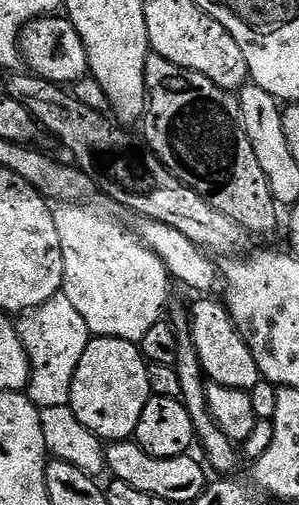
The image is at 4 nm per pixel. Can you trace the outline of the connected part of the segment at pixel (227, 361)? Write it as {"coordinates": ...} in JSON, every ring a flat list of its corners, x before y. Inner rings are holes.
{"coordinates":[[214,298,197,300,200,301,188,312,190,334,205,379,212,384,230,386,232,390,244,390,250,393,263,378,260,366,256,366,256,358,252,358,252,350,248,350,244,338,232,322,229,309,221,301,214,301]]}

